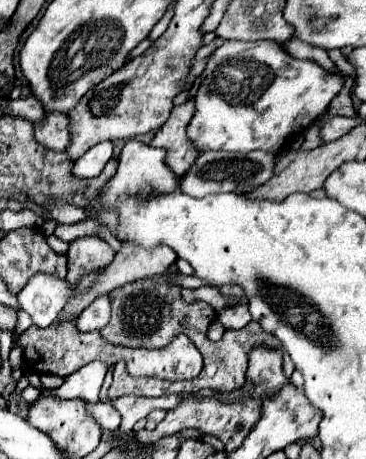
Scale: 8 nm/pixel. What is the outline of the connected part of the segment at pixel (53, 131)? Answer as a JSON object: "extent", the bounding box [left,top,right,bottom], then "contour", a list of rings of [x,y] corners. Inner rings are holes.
{"extent":[34,111,68,151],"contour":[[[44,111],[44,121],[34,125],[34,139],[46,149],[64,151],[68,137],[68,119],[64,113]]]}

